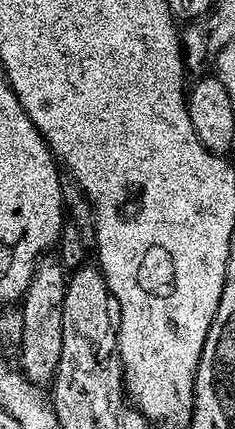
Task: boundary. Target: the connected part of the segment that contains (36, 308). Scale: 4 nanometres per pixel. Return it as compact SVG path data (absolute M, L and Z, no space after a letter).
M44 256L37 261L36 269L22 299L23 329L19 369L35 386L44 388L56 377L58 360L62 356L62 300L66 296L69 275L63 264L55 257Z

